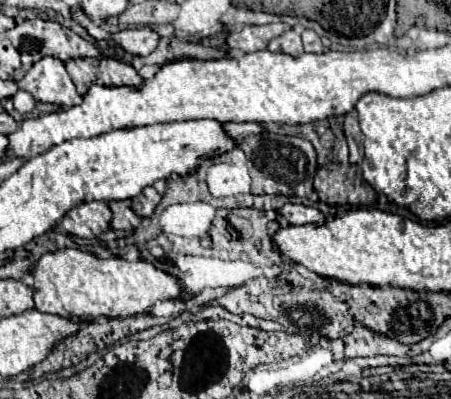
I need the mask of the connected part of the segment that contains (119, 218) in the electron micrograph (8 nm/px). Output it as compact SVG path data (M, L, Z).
M110 201L108 207L112 209L110 227L115 230L130 231L140 225L140 217L130 209L130 201Z

